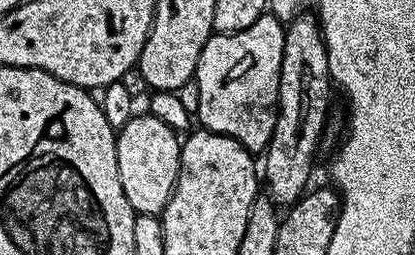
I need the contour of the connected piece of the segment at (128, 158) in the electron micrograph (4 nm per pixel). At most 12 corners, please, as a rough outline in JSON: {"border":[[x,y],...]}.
{"border":[[154,114],[116,131],[119,180],[137,214],[177,183],[178,131]]}

